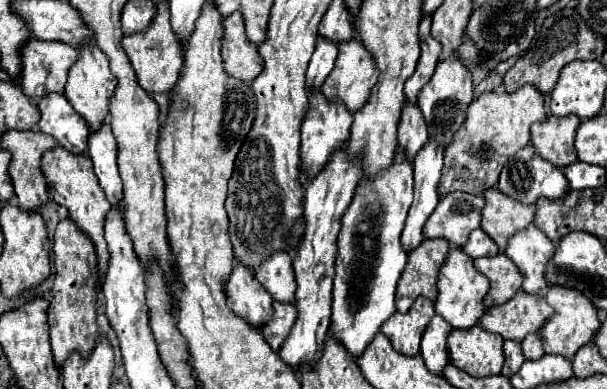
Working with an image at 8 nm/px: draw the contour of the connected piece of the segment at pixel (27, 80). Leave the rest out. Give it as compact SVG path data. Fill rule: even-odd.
M30 38L20 48L22 68L20 68L18 80L20 80L22 92L32 100L40 100L48 92L62 92L64 84L66 84L68 68L76 62L76 58L78 58L78 52L76 52L74 46L68 46L64 42L46 42L46 40Z

